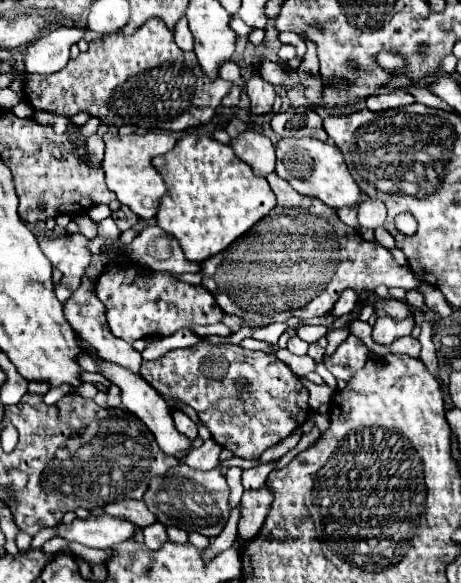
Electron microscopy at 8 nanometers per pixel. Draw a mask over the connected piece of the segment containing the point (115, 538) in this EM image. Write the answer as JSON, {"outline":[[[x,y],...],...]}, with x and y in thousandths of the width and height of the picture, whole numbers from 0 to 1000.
{"outline":[[[217,882],[217,885],[191,885],[187,892],[165,889],[156,899],[126,899],[121,919],[200,940],[239,940],[282,923],[291,916],[291,906],[295,902],[282,899],[278,892],[239,882]]]}

